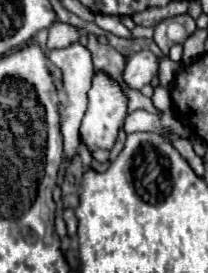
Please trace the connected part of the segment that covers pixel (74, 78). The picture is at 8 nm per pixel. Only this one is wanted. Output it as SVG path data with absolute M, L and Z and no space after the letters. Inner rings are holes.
M72 44L68 48L50 50L48 58L54 66L58 66L62 70L62 84L64 84L64 92L66 92L66 104L64 104L64 110L62 110L62 116L60 116L60 128L62 128L62 136L64 136L64 152L66 152L64 158L68 162L72 162L72 158L78 154L78 146L80 146L78 128L80 128L82 116L86 112L86 104L88 104L86 92L88 92L88 86L90 86L90 80L92 80L92 74L94 74L92 56L82 44Z

